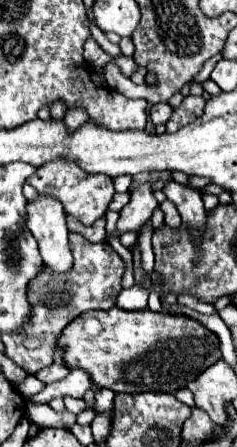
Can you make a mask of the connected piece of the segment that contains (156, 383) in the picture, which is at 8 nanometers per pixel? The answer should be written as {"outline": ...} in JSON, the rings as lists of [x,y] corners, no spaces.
{"outline":[[[113,307],[109,311],[87,311],[79,315],[75,321],[71,321],[67,331],[59,335],[57,347],[59,345],[63,345],[61,361],[67,369],[83,369],[95,387],[107,387],[115,393],[175,393],[177,389],[193,381],[203,369],[211,367],[221,359],[217,337],[211,331],[207,331],[199,321],[171,313],[153,313],[149,309],[123,311],[119,307]]]}

